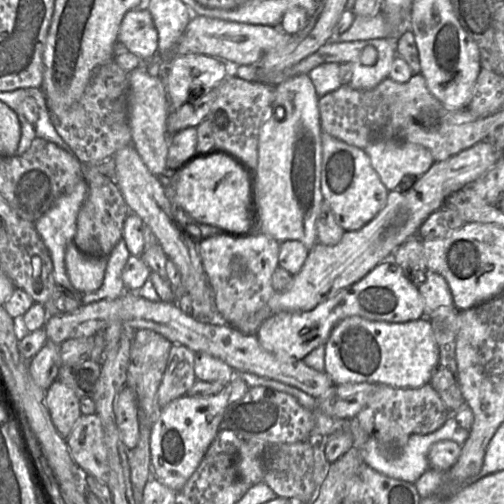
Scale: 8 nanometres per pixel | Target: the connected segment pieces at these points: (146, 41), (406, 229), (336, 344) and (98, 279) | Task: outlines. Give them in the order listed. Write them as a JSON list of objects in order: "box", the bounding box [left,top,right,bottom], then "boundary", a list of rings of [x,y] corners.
[{"box":[118,7,158,62],"boundary":[[[144,7],[129,10],[120,25],[118,41],[142,62],[157,55],[158,33],[150,11]]]},{"box":[268,140,501,314],"boundary":[[[484,140],[445,160],[435,161],[427,172],[416,177],[409,189],[389,191],[385,206],[362,228],[345,231],[336,245],[329,246],[318,241],[310,249],[291,285],[284,291],[276,291],[268,301],[271,314],[310,311],[363,278],[382,261],[392,259],[393,252],[408,238],[417,235],[422,223],[430,214],[442,209],[443,203],[452,193],[475,181],[500,158],[501,153],[493,142]]]},{"box":[325,316,439,388],"boundary":[[[350,316],[332,329],[325,343],[325,372],[334,385],[367,382],[418,388],[429,384],[438,360],[439,349],[426,317],[390,323]]]},{"box":[65,241,107,292],"boundary":[[[72,241],[66,248],[65,266],[69,280],[76,291],[94,292],[103,284],[107,257],[84,254]]]}]

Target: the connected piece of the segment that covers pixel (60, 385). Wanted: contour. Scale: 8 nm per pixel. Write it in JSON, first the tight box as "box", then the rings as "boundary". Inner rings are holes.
{"box":[45,379,81,438],"boundary":[[[56,379],[46,389],[45,404],[57,432],[67,438],[81,416],[79,397],[68,385]]]}

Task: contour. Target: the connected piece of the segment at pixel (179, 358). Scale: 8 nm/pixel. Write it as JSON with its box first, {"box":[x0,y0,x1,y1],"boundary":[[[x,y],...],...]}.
{"box":[157,344,196,408],"boundary":[[[172,344],[161,383],[157,391],[160,408],[187,394],[196,381],[195,352],[181,344]]]}

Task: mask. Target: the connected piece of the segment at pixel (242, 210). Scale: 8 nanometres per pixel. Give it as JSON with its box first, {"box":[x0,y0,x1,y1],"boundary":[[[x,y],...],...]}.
{"box":[176,155,248,231],"boundary":[[[224,155],[199,158],[177,171],[176,205],[197,222],[225,231],[243,231],[248,227],[248,181],[243,170]]]}

